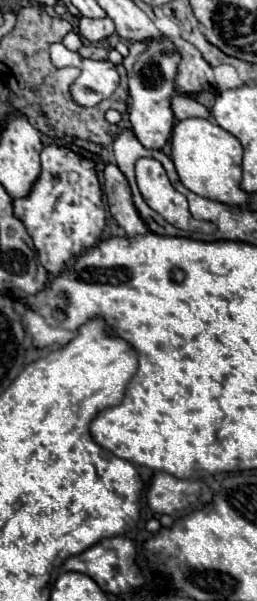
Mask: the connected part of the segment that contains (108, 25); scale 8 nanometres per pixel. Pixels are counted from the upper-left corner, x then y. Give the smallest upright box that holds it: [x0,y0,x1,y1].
[80,16,114,42]

